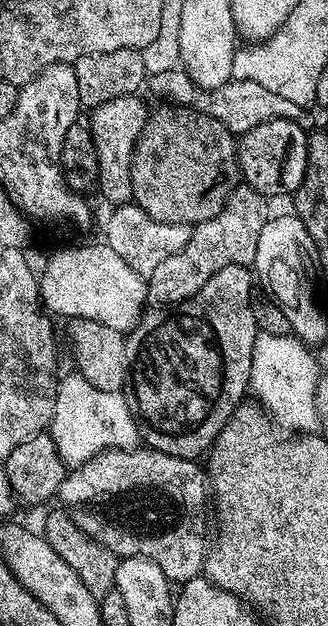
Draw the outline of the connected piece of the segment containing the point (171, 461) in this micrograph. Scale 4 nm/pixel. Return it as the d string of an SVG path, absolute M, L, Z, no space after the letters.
M136 446L130 450L104 450L64 476L57 490L57 499L70 504L69 506L84 506L96 504L92 502L114 500L115 492L130 486L156 484L170 490L188 504L198 504L200 498L205 498L205 490L208 487L205 469L198 465L200 464L193 459L172 457L147 446Z

